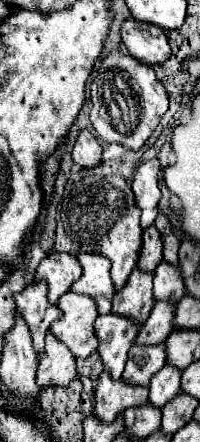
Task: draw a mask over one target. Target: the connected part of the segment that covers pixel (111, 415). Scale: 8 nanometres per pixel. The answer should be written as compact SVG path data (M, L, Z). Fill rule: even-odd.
M107 371L97 379L93 415L101 423L113 423L125 409L147 405L147 389L133 389L125 381L113 381Z

